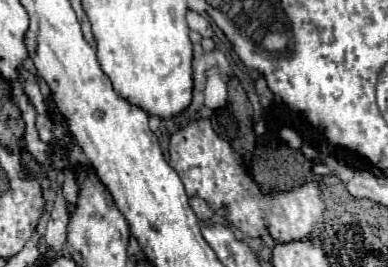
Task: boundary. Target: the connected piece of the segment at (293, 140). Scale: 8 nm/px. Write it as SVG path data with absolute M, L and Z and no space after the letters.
M284 127L279 134L281 134L281 138L283 138L291 148L301 148L301 146L303 146L303 138L301 138L293 128Z

